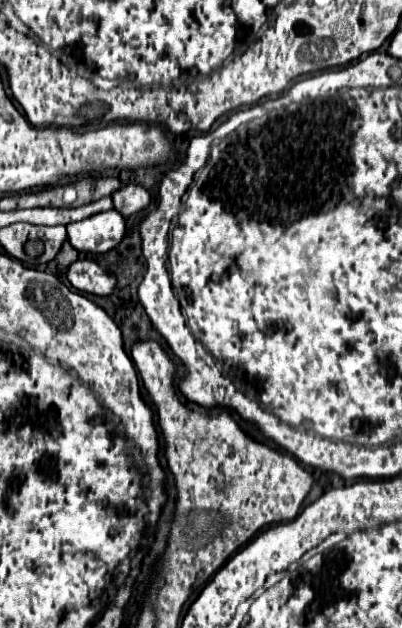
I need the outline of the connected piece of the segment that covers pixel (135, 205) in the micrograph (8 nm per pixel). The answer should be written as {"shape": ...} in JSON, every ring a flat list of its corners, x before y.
{"shape":[[128,184,122,186,118,192,114,192,112,200,114,200,114,210,118,210,124,218,128,218,150,204,150,194,138,184]]}

